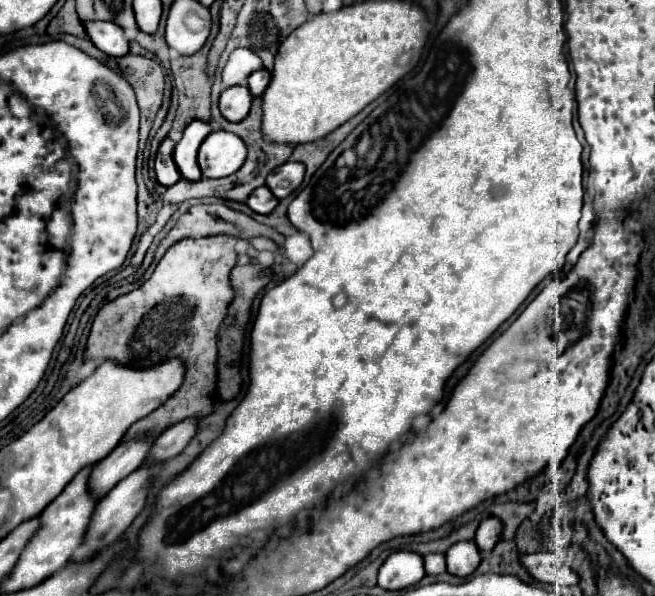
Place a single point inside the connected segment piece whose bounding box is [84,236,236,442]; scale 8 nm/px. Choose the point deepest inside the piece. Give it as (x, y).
(176, 314)

